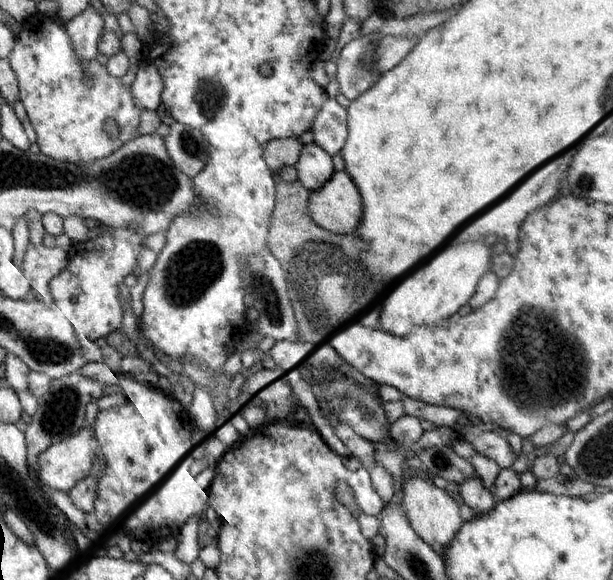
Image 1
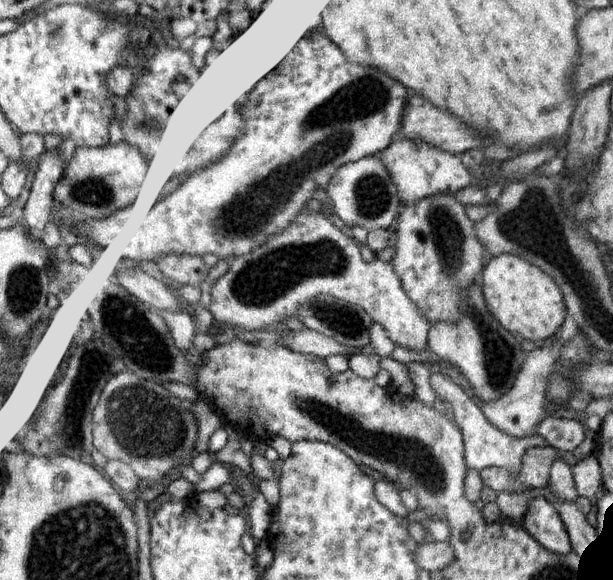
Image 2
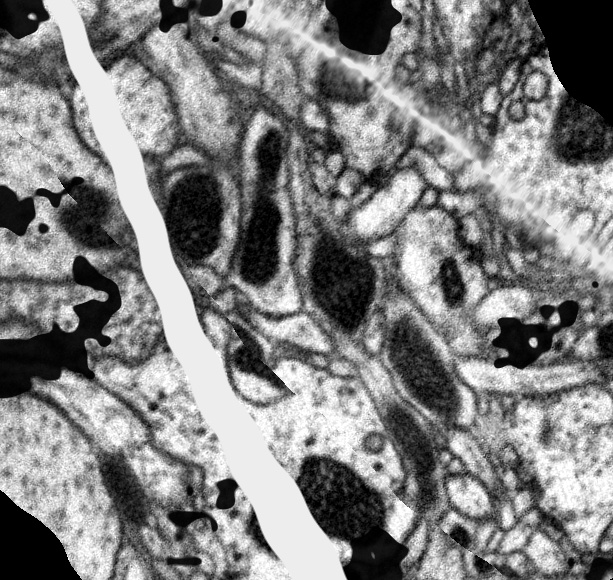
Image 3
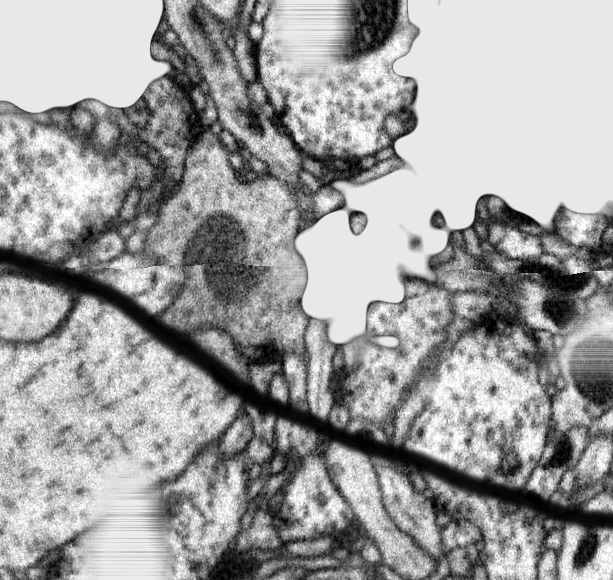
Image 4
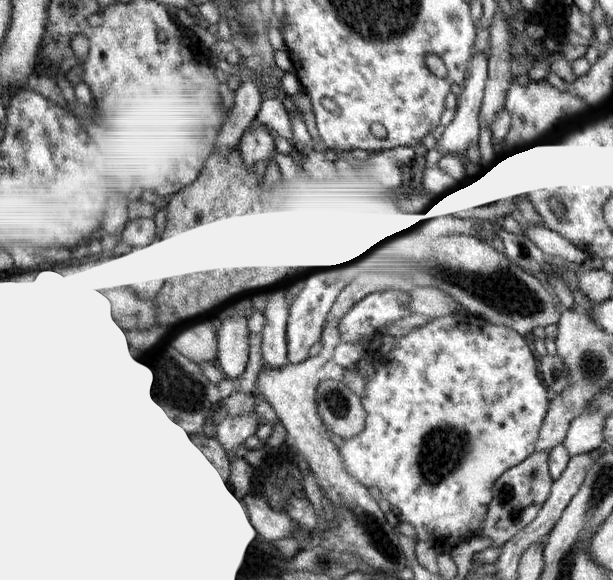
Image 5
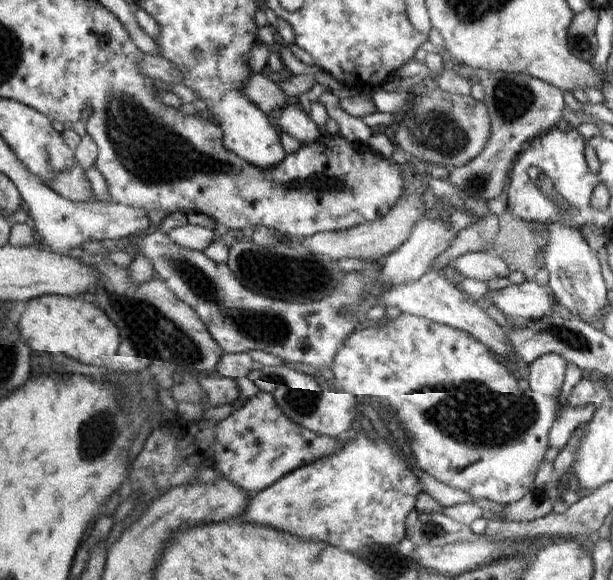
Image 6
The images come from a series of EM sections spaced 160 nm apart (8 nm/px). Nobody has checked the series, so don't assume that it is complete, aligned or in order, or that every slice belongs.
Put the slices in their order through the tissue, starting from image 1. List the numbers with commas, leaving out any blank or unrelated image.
1, 4, 5, 3, 6, 2

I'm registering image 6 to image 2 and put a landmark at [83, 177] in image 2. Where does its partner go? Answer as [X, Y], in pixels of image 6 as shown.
[524, 345]

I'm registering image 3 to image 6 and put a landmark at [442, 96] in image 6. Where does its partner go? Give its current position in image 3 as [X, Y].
[564, 281]

